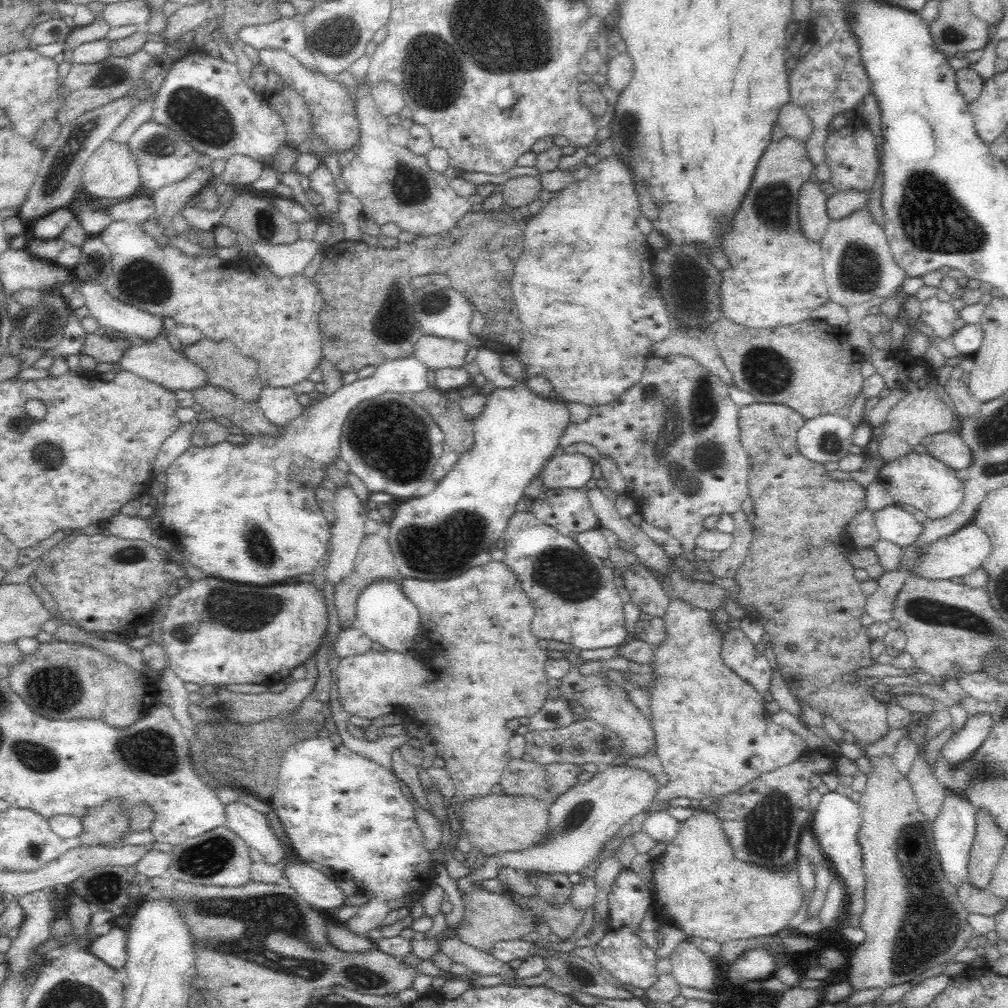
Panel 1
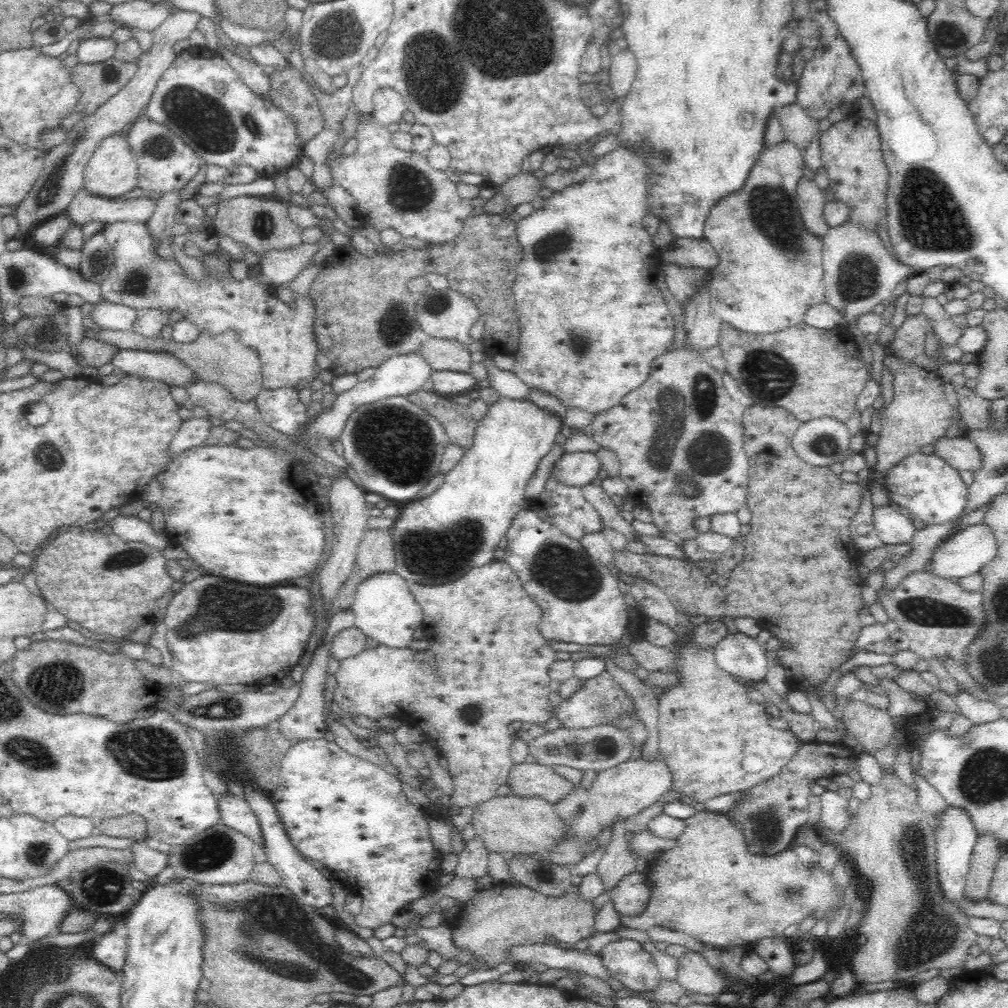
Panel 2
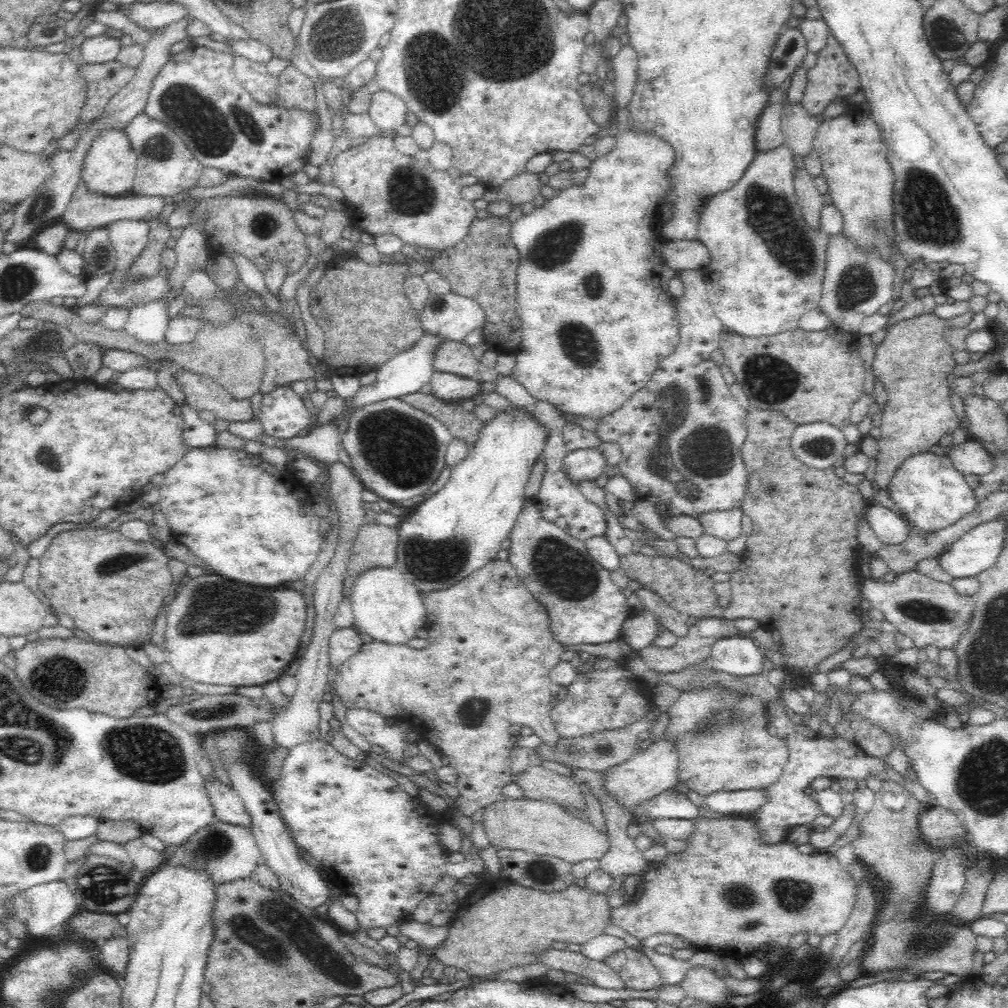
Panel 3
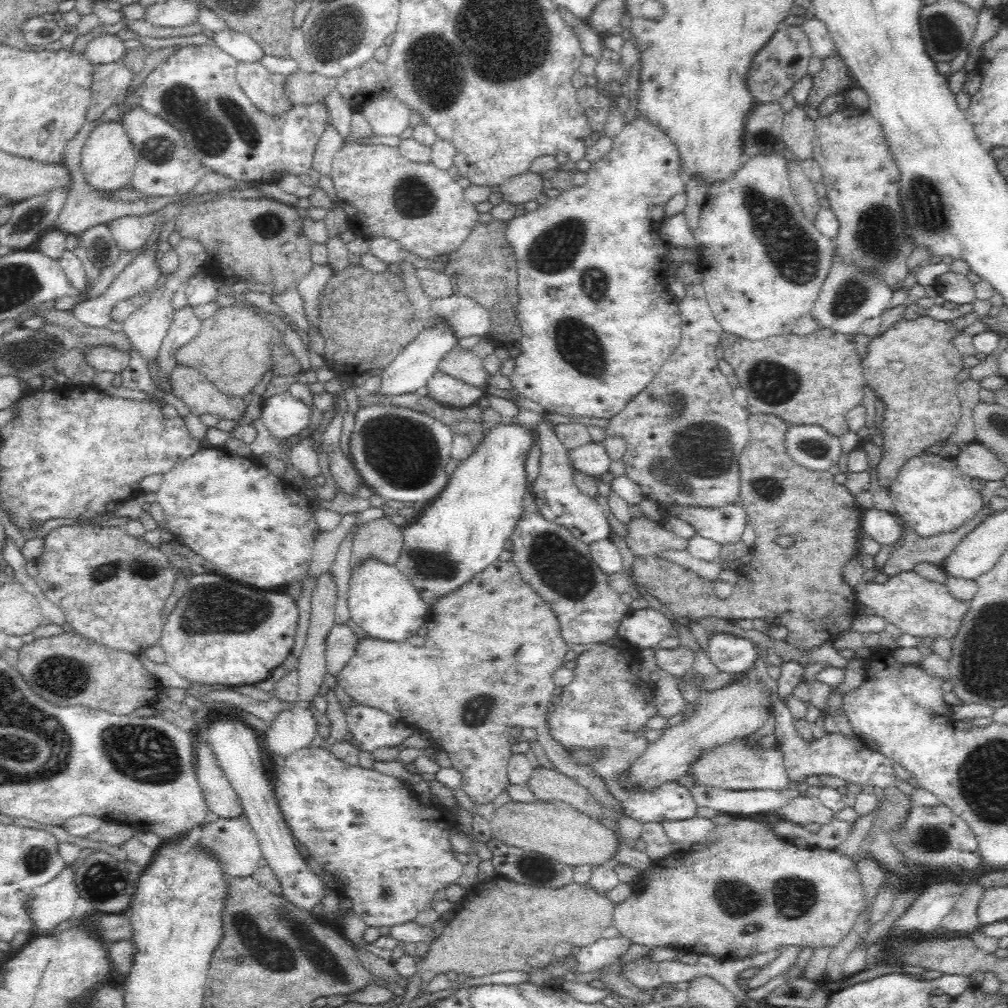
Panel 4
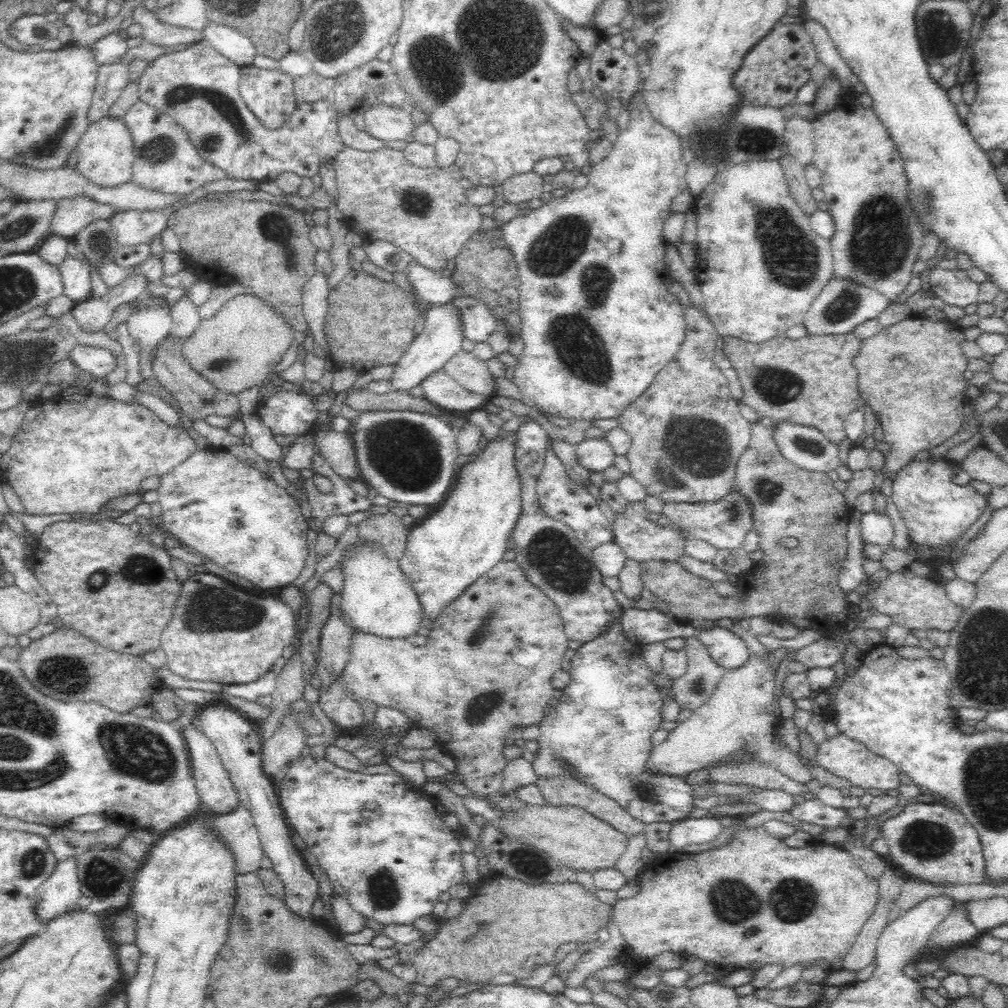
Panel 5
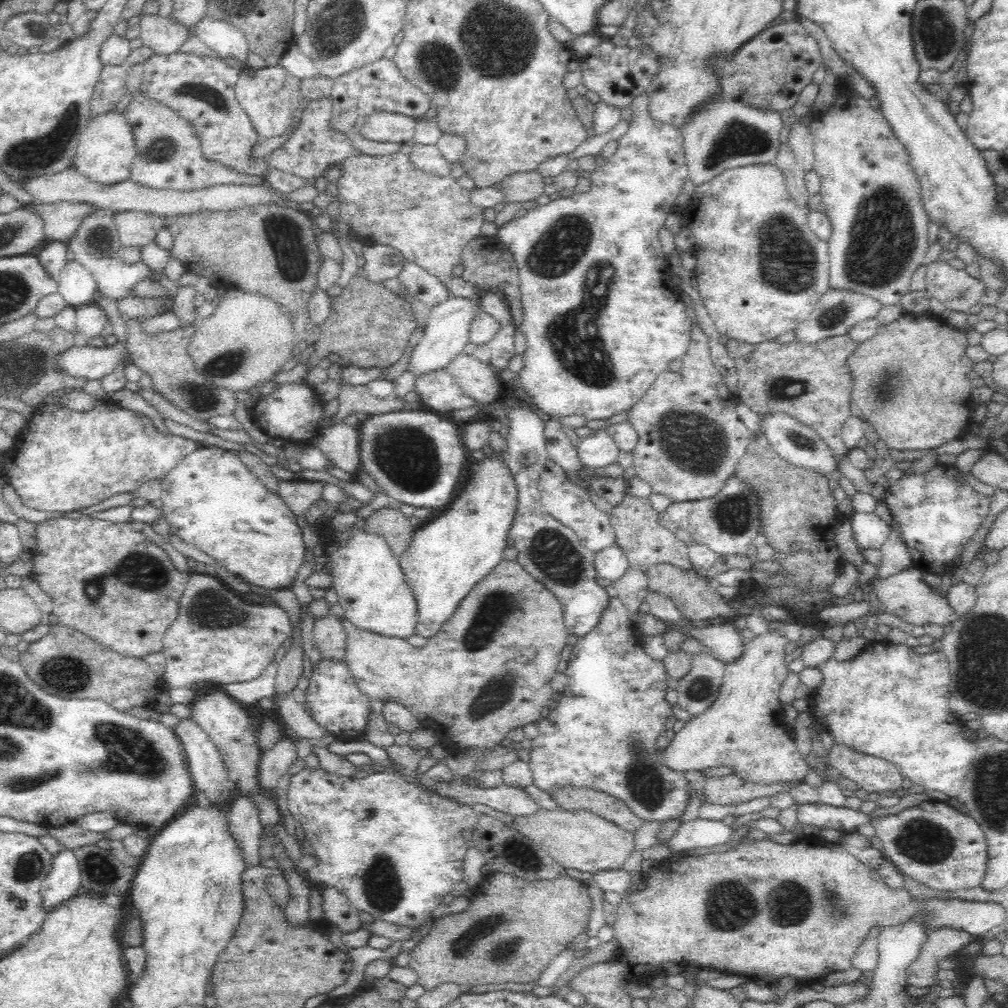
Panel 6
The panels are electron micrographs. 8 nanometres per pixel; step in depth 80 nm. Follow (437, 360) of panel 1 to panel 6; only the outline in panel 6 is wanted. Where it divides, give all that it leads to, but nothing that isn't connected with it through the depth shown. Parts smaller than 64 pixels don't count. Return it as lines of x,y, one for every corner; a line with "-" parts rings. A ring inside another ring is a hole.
462,352
445,368
462,392
474,399
476,404
486,405
499,400
502,380
496,376
489,363

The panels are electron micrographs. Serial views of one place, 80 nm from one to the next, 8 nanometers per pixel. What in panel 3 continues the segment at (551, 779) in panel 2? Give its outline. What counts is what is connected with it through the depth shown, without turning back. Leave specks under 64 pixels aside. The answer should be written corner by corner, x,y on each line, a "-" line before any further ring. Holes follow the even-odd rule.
542,765
530,766
517,777
516,784
523,790
526,799
550,799
566,808
587,808
580,784
572,776
558,774

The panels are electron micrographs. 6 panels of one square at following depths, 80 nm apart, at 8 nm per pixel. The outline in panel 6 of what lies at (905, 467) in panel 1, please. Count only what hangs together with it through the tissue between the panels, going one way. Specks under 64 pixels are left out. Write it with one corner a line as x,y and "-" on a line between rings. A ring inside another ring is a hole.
937,465
935,468
932,468
930,472
926,472
922,475
902,475
900,480
891,484
889,489
887,489
886,496
882,500
887,505
887,509
889,510
890,516
892,516
892,520
896,520
898,525
898,530
900,530
900,536
902,541
910,552
910,557
912,562
912,567
914,569
918,569
920,572
926,572
935,575
942,575
943,573
951,572
955,570
954,560
962,554
965,549
965,546
968,542
971,541
971,538
976,534
976,531
980,530
980,526
986,516
988,516
989,508
990,508
990,498
988,496
984,496
982,494
978,494
976,490
966,481
958,481
956,475
960,475
956,469
952,465

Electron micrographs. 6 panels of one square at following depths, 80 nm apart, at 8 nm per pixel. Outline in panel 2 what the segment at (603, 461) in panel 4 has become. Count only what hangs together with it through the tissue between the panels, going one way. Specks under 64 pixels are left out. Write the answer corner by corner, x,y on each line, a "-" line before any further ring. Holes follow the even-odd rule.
594,452
565,453
554,464
552,473
560,479
560,482
582,487
592,483
602,470
602,464
598,454

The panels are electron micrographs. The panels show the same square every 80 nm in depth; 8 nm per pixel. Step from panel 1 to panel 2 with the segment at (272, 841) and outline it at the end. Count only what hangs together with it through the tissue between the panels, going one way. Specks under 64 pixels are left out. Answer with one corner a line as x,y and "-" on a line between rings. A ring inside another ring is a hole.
230,792
214,794
220,811
220,822
251,838
256,846
262,844
260,823
254,811
248,808
246,801

